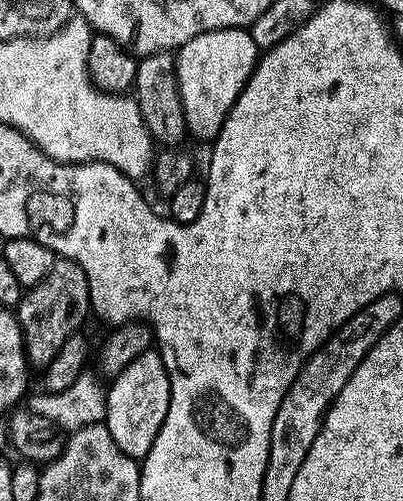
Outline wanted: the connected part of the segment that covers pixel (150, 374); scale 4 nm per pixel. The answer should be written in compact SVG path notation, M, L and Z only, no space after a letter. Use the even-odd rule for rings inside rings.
M156 349L142 350L117 378L108 383L103 424L127 456L144 460L147 452L151 452L151 444L155 444L155 436L159 436L159 428L163 428L170 400L169 373L160 353Z

